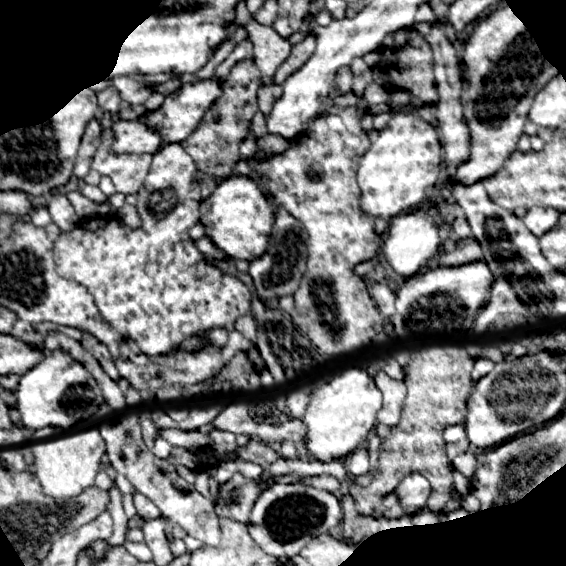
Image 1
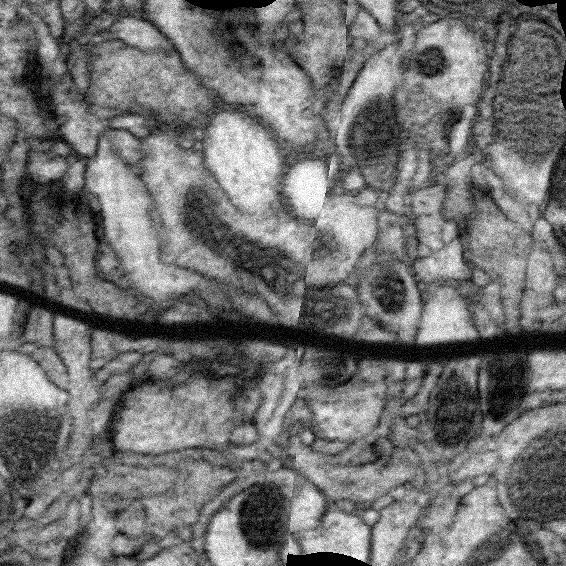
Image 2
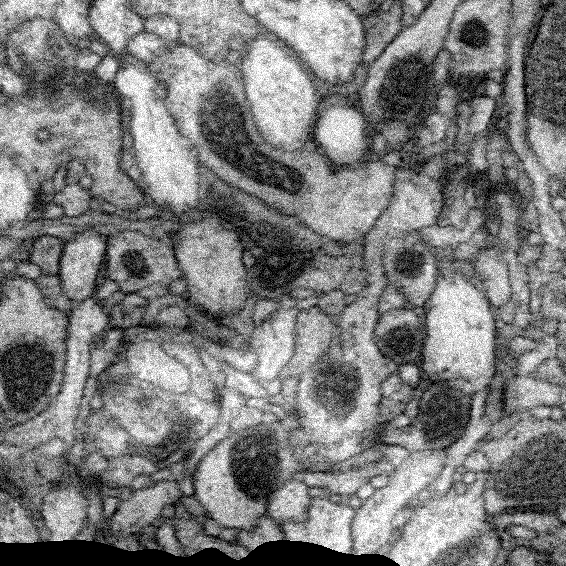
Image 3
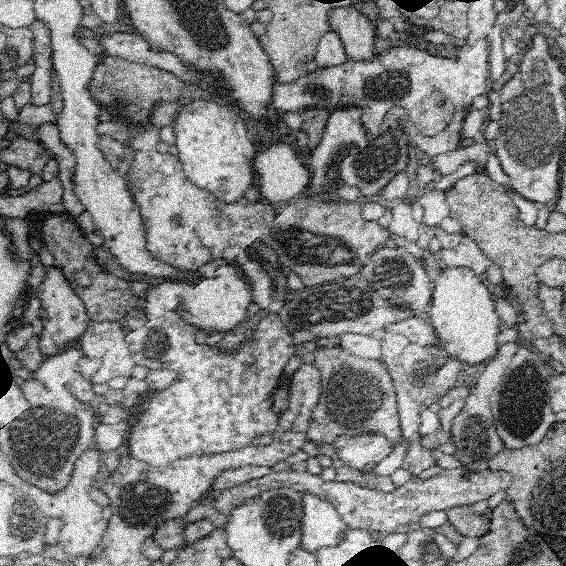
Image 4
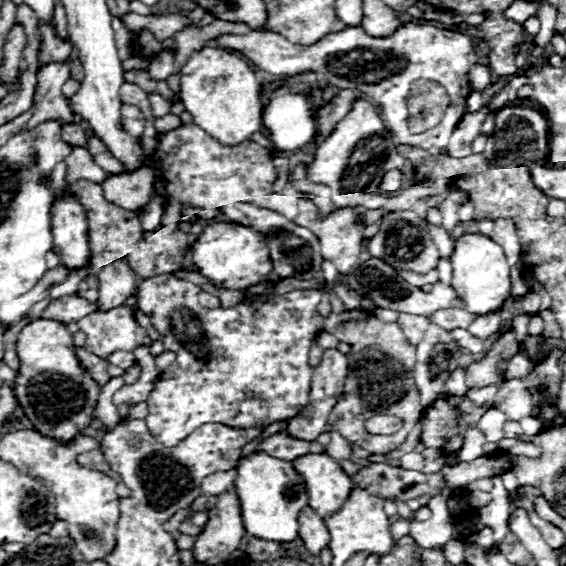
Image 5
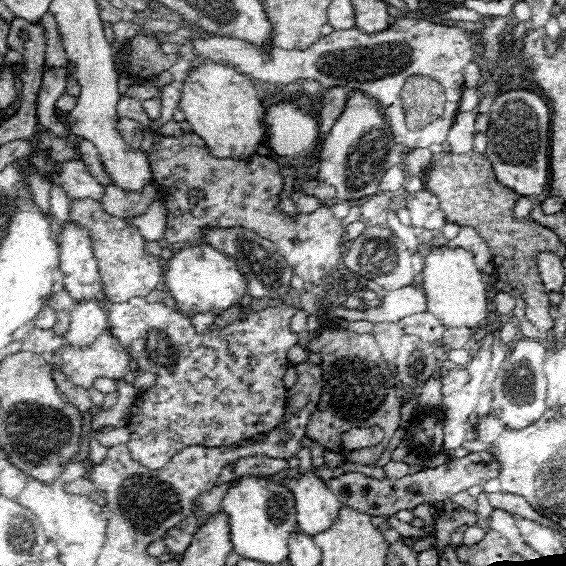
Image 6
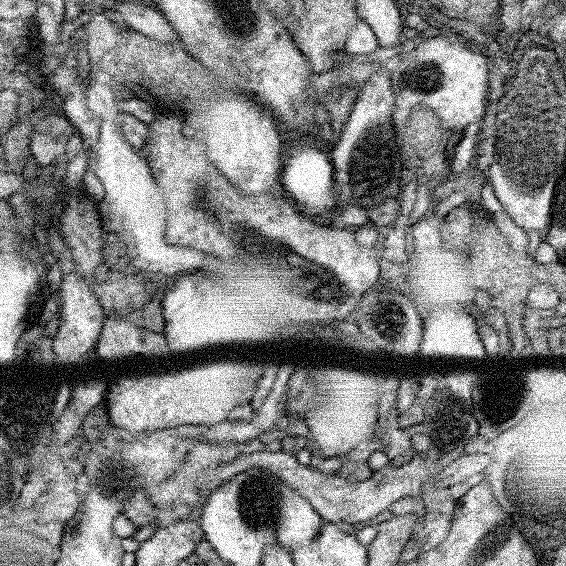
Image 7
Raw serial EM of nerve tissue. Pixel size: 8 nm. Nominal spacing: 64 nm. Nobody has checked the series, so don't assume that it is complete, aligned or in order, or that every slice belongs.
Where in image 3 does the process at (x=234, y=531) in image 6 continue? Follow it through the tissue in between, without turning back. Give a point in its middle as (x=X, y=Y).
(x=233, y=482)

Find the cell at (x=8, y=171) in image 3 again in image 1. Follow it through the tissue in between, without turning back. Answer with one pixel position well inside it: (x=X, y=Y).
(x=152, y=33)

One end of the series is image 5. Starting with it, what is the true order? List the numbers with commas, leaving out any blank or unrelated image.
5, 6, 1, 4, 7, 2, 3

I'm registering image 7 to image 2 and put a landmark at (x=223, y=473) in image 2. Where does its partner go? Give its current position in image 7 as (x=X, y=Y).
(x=221, y=452)

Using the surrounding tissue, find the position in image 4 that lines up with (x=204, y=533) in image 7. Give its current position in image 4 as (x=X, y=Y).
(x=232, y=550)

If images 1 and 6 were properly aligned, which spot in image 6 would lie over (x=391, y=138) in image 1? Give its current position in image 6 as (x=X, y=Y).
(x=199, y=110)

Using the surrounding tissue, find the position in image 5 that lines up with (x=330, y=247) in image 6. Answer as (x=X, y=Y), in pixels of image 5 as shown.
(x=359, y=235)

